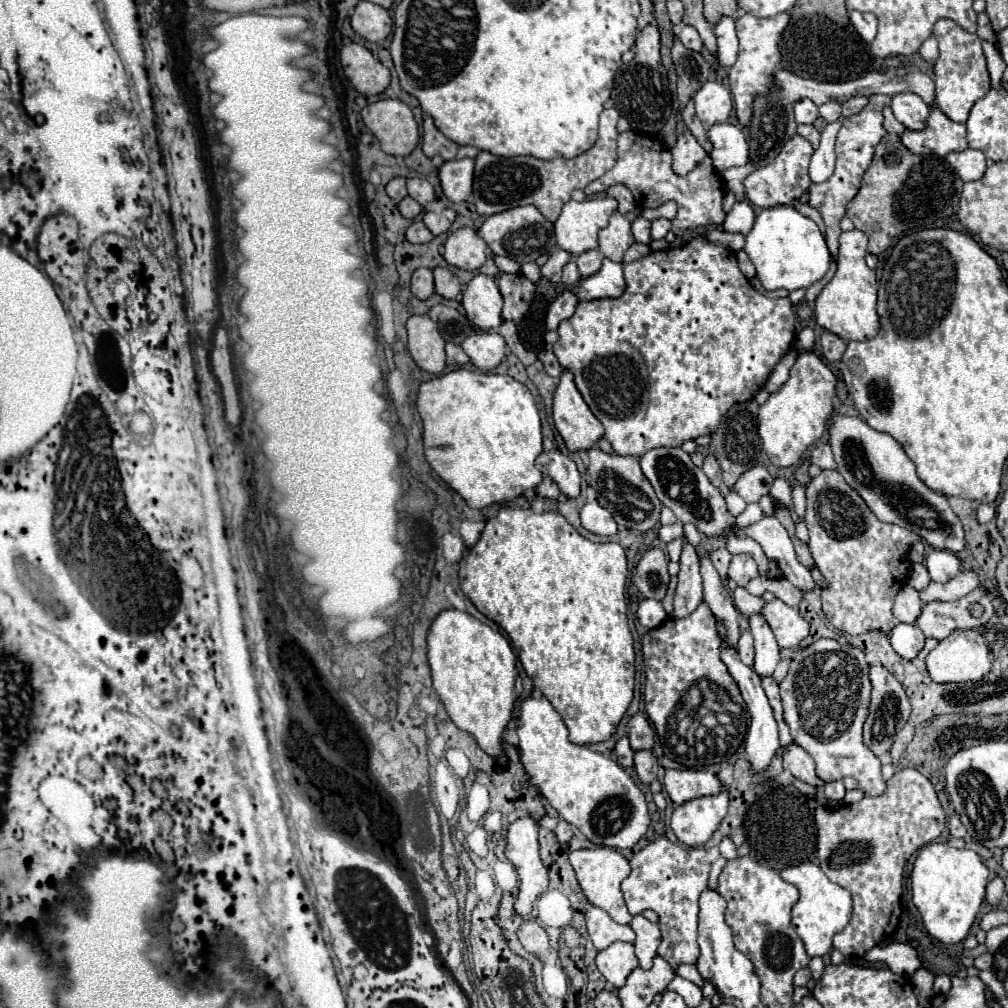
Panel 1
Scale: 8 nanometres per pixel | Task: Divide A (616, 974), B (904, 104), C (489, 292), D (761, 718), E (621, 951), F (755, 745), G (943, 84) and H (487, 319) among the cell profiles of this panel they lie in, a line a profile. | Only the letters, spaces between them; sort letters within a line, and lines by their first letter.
A E
B
C H
D F
G

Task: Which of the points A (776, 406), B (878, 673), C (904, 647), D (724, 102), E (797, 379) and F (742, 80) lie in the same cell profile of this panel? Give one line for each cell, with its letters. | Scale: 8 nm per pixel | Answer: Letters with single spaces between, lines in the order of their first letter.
A E
B
C
D
F

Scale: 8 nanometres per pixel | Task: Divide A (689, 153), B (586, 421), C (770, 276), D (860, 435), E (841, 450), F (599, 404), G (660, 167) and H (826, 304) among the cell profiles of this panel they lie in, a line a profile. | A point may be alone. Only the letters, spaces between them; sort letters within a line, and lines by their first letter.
A
B
C
D E
F
G
H

